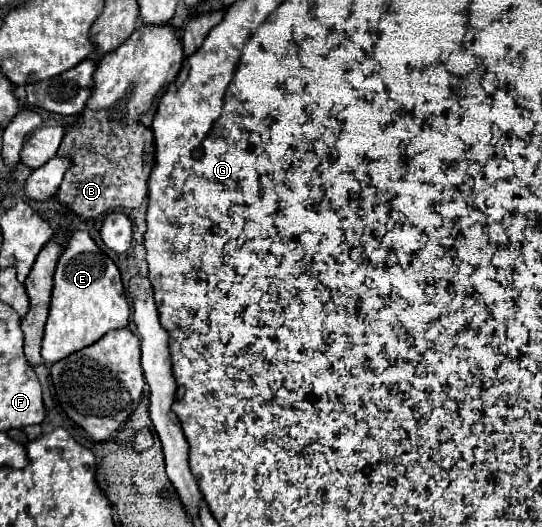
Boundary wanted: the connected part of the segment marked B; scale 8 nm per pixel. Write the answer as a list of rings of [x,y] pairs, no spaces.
[[[172,24],[140,26],[132,32],[132,36],[124,44],[104,54],[104,58],[96,68],[94,94],[88,100],[86,110],[82,112],[82,120],[68,134],[64,134],[64,140],[58,148],[58,154],[74,158],[74,164],[70,166],[58,188],[58,200],[66,208],[86,218],[98,218],[100,214],[106,214],[108,210],[114,208],[138,208],[142,204],[142,200],[148,194],[148,178],[154,166],[154,142],[152,142],[152,130],[142,126],[138,118],[142,112],[150,110],[156,94],[176,80],[182,60],[184,54],[180,32]]]

